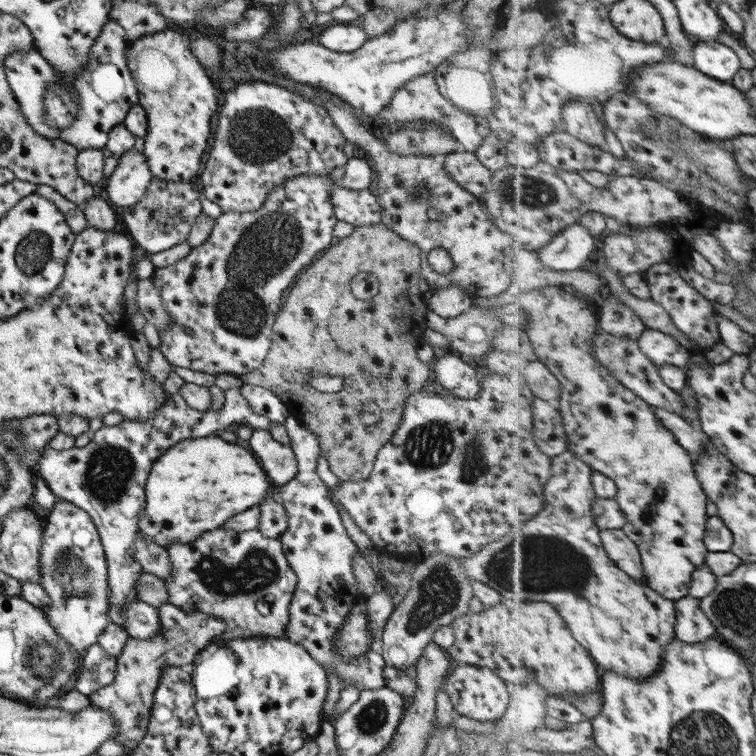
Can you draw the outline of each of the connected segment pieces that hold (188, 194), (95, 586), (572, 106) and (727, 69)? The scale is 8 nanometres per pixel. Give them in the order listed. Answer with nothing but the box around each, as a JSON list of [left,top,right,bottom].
[[117,177,202,254],[39,502,110,659],[561,101,606,148],[693,41,742,81]]

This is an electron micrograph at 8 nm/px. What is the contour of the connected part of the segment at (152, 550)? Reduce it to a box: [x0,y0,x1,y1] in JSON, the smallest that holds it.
[132,531,171,581]

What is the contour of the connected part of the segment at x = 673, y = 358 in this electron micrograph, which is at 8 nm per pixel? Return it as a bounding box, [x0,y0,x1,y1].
[638,328,692,369]

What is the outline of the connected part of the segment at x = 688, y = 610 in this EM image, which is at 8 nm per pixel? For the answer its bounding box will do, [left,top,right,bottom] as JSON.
[676,595,717,644]

